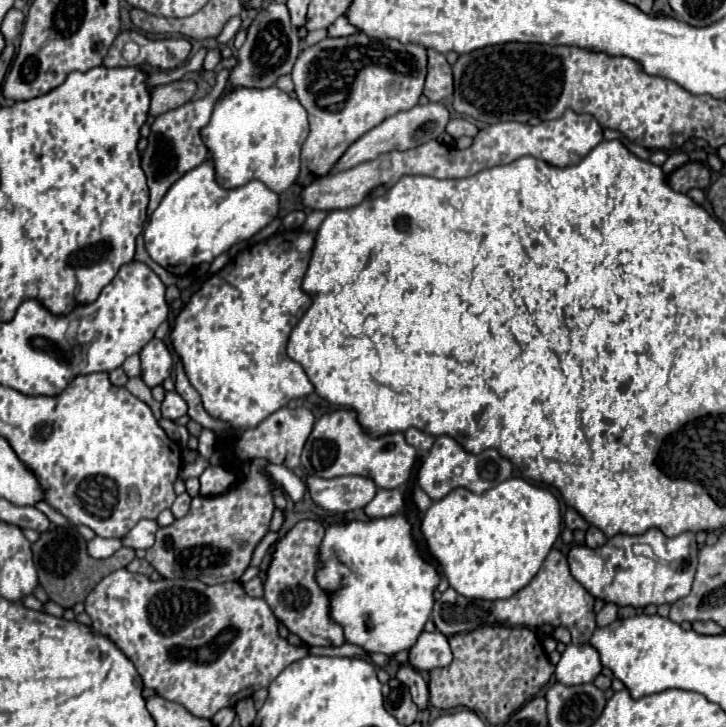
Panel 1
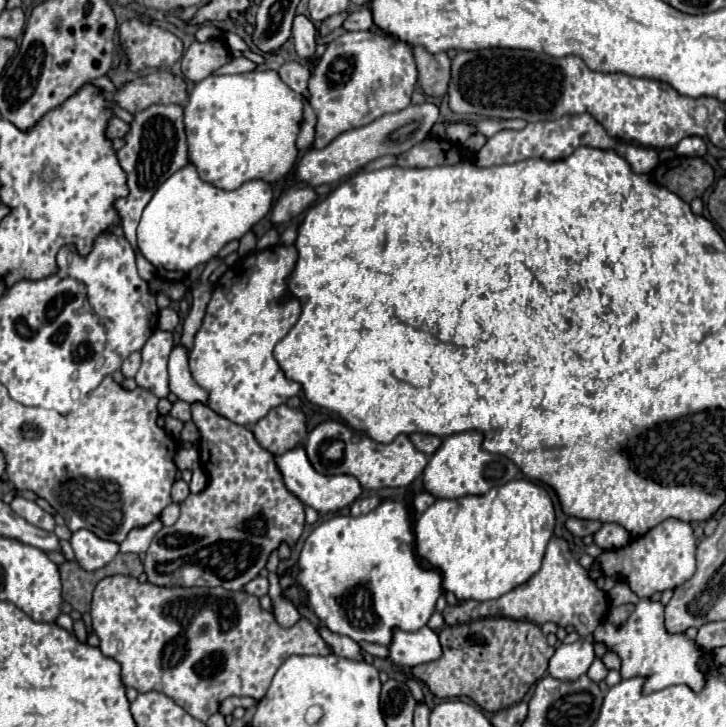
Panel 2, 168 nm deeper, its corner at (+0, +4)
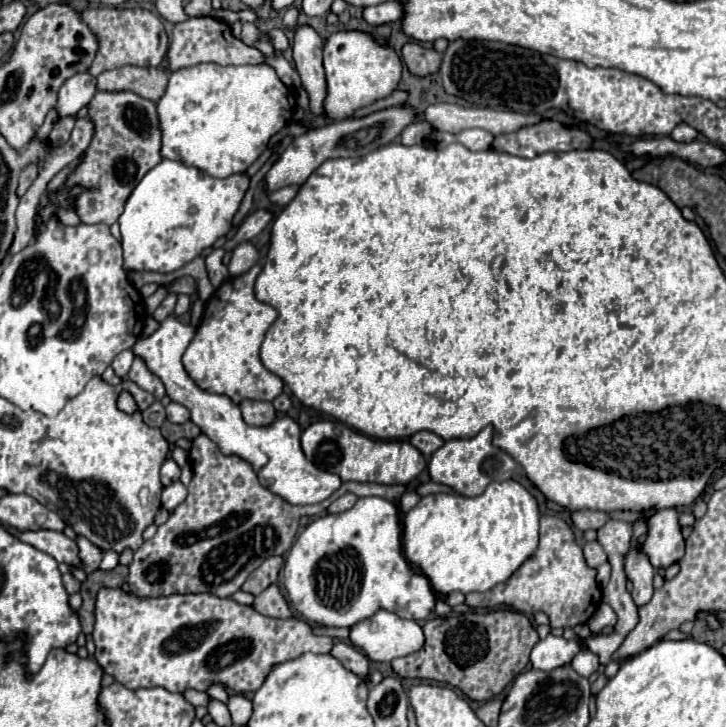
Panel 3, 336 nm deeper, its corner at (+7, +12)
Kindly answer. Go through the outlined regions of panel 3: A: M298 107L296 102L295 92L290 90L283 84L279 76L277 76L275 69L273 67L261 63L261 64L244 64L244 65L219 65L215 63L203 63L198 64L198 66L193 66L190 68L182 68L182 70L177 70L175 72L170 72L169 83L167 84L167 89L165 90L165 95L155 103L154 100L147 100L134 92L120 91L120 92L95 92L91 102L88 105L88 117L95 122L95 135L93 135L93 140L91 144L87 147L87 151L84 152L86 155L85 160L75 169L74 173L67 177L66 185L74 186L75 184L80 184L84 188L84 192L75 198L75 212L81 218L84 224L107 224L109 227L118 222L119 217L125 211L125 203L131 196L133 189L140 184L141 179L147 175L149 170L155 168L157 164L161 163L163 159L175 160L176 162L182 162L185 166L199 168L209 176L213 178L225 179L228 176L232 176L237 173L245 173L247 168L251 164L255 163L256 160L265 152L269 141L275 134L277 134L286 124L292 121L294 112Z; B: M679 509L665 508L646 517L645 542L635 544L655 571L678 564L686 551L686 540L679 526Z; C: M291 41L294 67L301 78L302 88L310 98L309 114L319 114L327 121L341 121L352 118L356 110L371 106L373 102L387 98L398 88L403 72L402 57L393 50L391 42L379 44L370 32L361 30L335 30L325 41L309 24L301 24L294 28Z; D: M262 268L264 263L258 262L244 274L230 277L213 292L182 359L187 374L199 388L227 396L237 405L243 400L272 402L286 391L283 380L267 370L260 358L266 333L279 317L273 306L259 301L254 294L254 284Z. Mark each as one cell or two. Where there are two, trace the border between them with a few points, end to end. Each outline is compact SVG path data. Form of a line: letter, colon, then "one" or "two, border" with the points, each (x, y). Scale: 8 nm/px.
A: two, border (157, 103), (156, 111), (161, 133), (160, 154), (164, 158)
B: one
C: two, border (324, 41), (321, 52), (321, 63), (325, 77), (325, 94), (321, 105), (323, 115)
D: one

